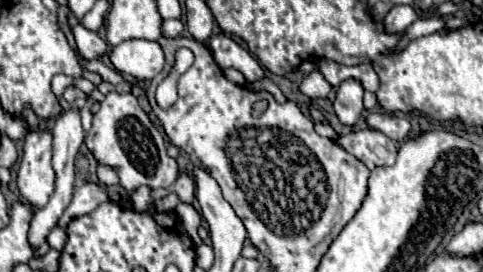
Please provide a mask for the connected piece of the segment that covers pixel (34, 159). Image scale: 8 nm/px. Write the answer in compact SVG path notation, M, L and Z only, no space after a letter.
M48 130L28 132L18 170L18 190L30 204L34 204L32 208L48 204L48 198L54 192L52 134Z

